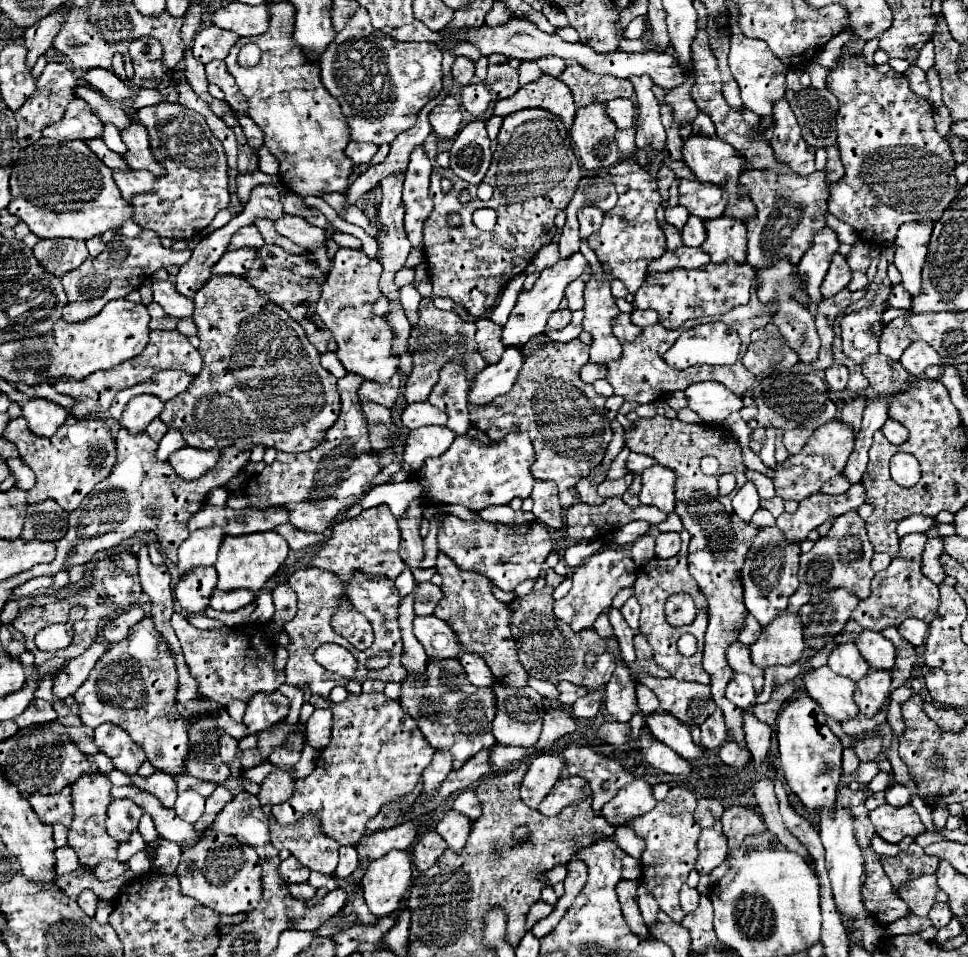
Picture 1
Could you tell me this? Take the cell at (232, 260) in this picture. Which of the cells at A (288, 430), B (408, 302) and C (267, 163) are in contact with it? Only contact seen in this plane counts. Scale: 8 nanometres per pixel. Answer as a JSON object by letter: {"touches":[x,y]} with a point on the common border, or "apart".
{"A":{"touches":[228,275]},"B":"apart","C":"apart"}

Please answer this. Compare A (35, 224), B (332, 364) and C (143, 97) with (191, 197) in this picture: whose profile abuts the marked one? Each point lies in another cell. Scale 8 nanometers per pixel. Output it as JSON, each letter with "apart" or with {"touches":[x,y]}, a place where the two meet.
{"A":{"touches":[132,209]},"B":"apart","C":{"touches":[152,104]}}

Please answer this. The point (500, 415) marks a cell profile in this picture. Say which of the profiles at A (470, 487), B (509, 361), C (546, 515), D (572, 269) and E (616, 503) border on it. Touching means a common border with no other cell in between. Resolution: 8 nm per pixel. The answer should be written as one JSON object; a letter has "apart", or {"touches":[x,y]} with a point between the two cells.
{"A":{"touches":[530,443]},"B":{"touches":[510,388]},"C":{"touches":[557,490]},"D":{"touches":[531,337]},"E":{"touches":[573,505]}}

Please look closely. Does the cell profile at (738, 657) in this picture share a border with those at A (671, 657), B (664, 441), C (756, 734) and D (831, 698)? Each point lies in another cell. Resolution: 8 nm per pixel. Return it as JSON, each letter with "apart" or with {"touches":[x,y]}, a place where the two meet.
{"A":"apart","B":{"touches":[726,656]},"C":"apart","D":"apart"}

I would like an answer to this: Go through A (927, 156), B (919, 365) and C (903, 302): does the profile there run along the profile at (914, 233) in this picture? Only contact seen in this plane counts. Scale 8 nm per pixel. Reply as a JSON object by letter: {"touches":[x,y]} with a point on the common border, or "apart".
{"A":{"touches":[910,221]},"B":"apart","C":{"touches":[906,289]}}

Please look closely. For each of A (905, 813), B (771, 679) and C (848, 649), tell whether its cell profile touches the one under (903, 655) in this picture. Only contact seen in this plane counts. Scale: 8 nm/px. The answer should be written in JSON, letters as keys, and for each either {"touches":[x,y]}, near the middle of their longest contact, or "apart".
{"A":"apart","B":"apart","C":"apart"}

